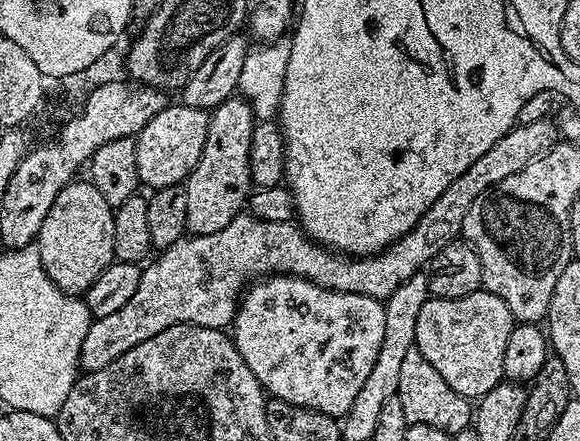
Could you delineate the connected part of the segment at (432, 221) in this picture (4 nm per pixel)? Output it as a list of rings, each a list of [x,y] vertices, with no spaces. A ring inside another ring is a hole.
[[[550,120],[515,125],[513,130],[500,136],[500,140],[496,140],[480,160],[474,161],[468,172],[456,176],[456,180],[440,192],[436,204],[420,216],[418,223],[404,237],[369,256],[350,257],[337,253],[315,242],[301,225],[293,221],[258,219],[249,212],[237,214],[228,228],[220,228],[220,232],[215,234],[196,234],[176,240],[176,244],[161,251],[158,259],[155,257],[143,269],[140,288],[136,288],[124,308],[91,321],[78,365],[86,372],[108,368],[108,364],[124,356],[128,348],[136,348],[136,344],[144,344],[144,340],[152,340],[156,332],[164,332],[164,328],[172,328],[176,324],[187,322],[193,326],[226,330],[238,313],[239,301],[247,287],[255,280],[276,274],[290,274],[336,292],[356,292],[360,296],[388,299],[400,284],[423,273],[440,248],[459,241],[468,208],[476,204],[485,190],[491,190],[500,184],[500,180],[512,176],[512,172],[528,168],[532,160],[553,148],[559,138],[559,129]]]

